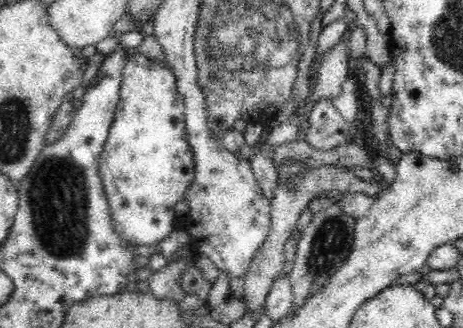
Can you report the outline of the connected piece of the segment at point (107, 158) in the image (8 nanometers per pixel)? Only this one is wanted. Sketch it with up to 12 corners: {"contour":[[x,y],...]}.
{"contour":[[127,57],[99,160],[115,231],[158,245],[193,182],[173,71]]}

